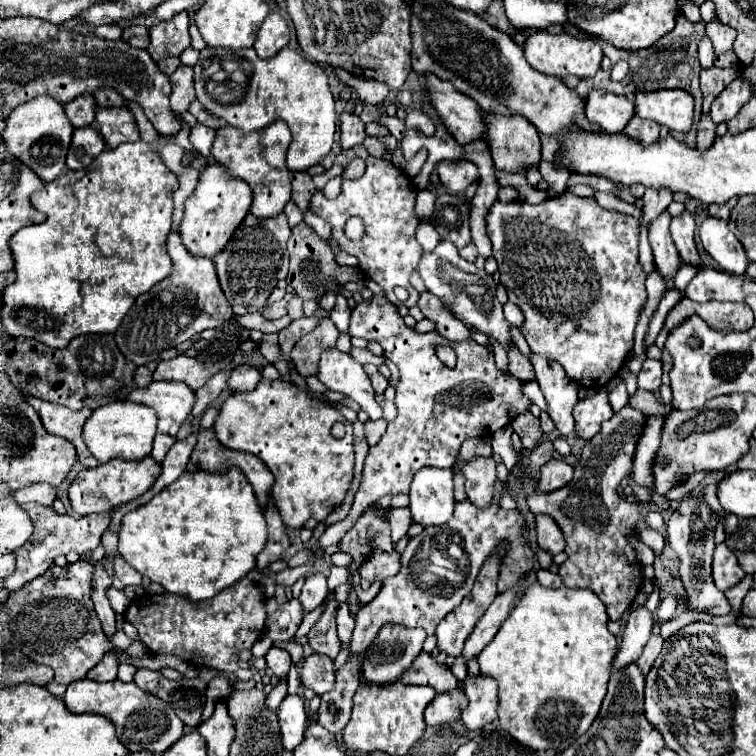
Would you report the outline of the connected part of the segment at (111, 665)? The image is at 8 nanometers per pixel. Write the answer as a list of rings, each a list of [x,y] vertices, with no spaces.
[[[108,652],[98,666],[94,666],[86,678],[90,680],[96,680],[96,682],[108,682],[108,680],[114,680],[116,678],[116,672],[118,672],[118,660],[116,660],[116,654],[114,652]]]

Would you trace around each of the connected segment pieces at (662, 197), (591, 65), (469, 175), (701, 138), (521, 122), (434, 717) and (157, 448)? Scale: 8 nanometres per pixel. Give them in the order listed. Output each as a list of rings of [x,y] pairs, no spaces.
[[[648,188],[644,192],[644,208],[642,208],[642,212],[644,212],[644,224],[648,224],[660,212],[664,212],[670,202],[672,202],[672,192],[668,188],[660,188],[660,190]]]
[[[540,30],[540,32],[532,34],[532,36],[528,36],[528,40],[524,44],[524,56],[526,56],[526,60],[528,60],[528,64],[532,68],[536,68],[538,72],[548,74],[548,76],[566,78],[566,76],[574,74],[578,78],[592,78],[600,68],[602,48],[592,38],[580,40],[580,38],[570,36],[568,32],[552,34],[548,30]]]
[[[440,160],[436,164],[436,172],[440,176],[440,182],[450,194],[464,192],[472,182],[478,180],[478,168],[468,160],[462,160],[462,162]]]
[[[702,116],[700,124],[698,124],[698,142],[696,142],[696,148],[700,152],[706,152],[712,142],[716,140],[716,124],[712,122],[710,116]]]
[[[486,116],[486,142],[490,146],[490,154],[494,158],[494,166],[498,170],[524,174],[528,168],[538,168],[540,164],[540,136],[528,120],[520,116]]]
[[[454,688],[450,692],[438,694],[424,712],[424,720],[428,726],[436,726],[436,724],[448,724],[452,720],[456,720],[460,716],[460,710],[464,708],[464,704],[468,704],[464,692],[460,688]]]
[[[158,434],[154,438],[154,448],[152,448],[152,456],[156,458],[156,460],[164,460],[164,456],[166,456],[166,452],[168,452],[168,448],[172,446],[176,442],[176,438],[172,438],[172,436],[168,436],[168,434]]]

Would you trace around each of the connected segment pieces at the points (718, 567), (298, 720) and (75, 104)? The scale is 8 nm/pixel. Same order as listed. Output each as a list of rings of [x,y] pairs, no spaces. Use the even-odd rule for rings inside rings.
[[[726,544],[716,546],[714,550],[714,564],[712,564],[712,576],[714,576],[714,584],[724,592],[732,586],[736,586],[746,574],[740,568],[736,556],[728,550]]]
[[[286,696],[278,710],[278,722],[280,722],[280,736],[284,742],[286,750],[296,748],[296,744],[300,744],[300,740],[304,738],[304,730],[306,730],[306,708],[304,708],[304,698],[300,696]]]
[[[78,96],[76,100],[68,102],[64,106],[64,110],[66,110],[70,122],[74,124],[74,128],[86,128],[94,122],[98,104],[96,104],[94,96]]]

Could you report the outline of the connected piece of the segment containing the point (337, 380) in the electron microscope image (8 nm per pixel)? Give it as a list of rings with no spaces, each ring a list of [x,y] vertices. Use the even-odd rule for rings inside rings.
[[[336,348],[324,352],[318,364],[318,380],[334,392],[340,392],[354,402],[370,416],[370,420],[382,418],[382,408],[376,402],[376,392],[370,384],[368,374],[362,364],[358,364],[350,354],[338,352]]]

